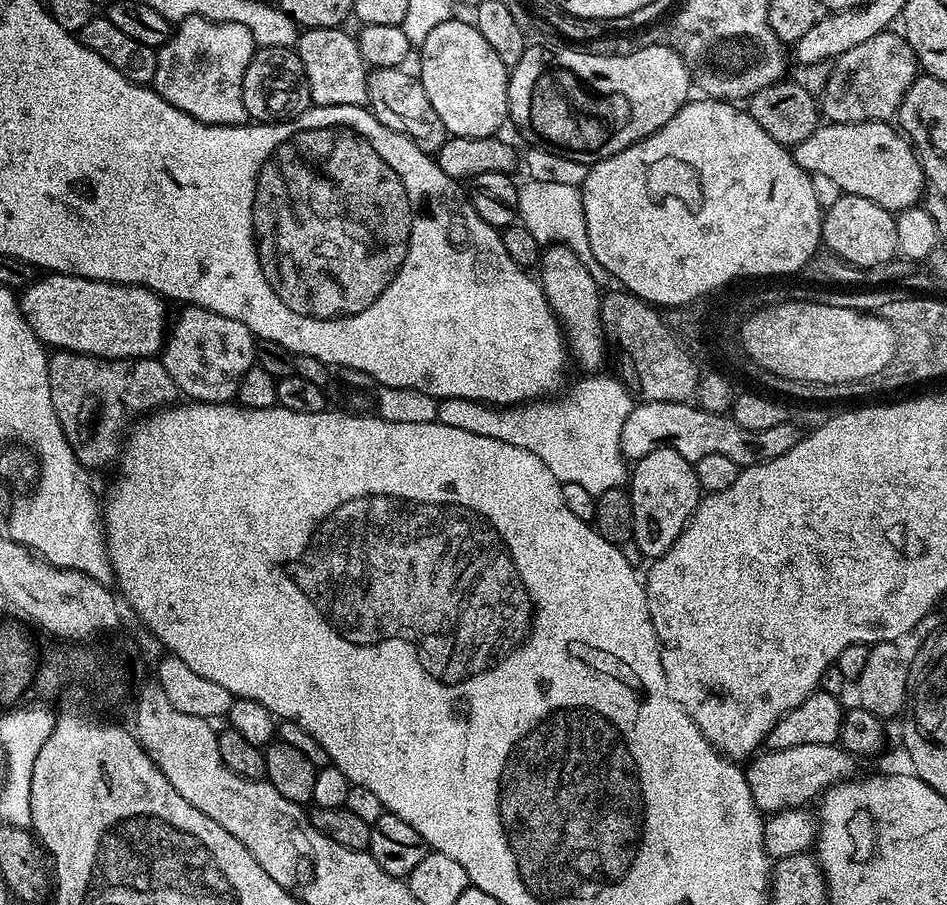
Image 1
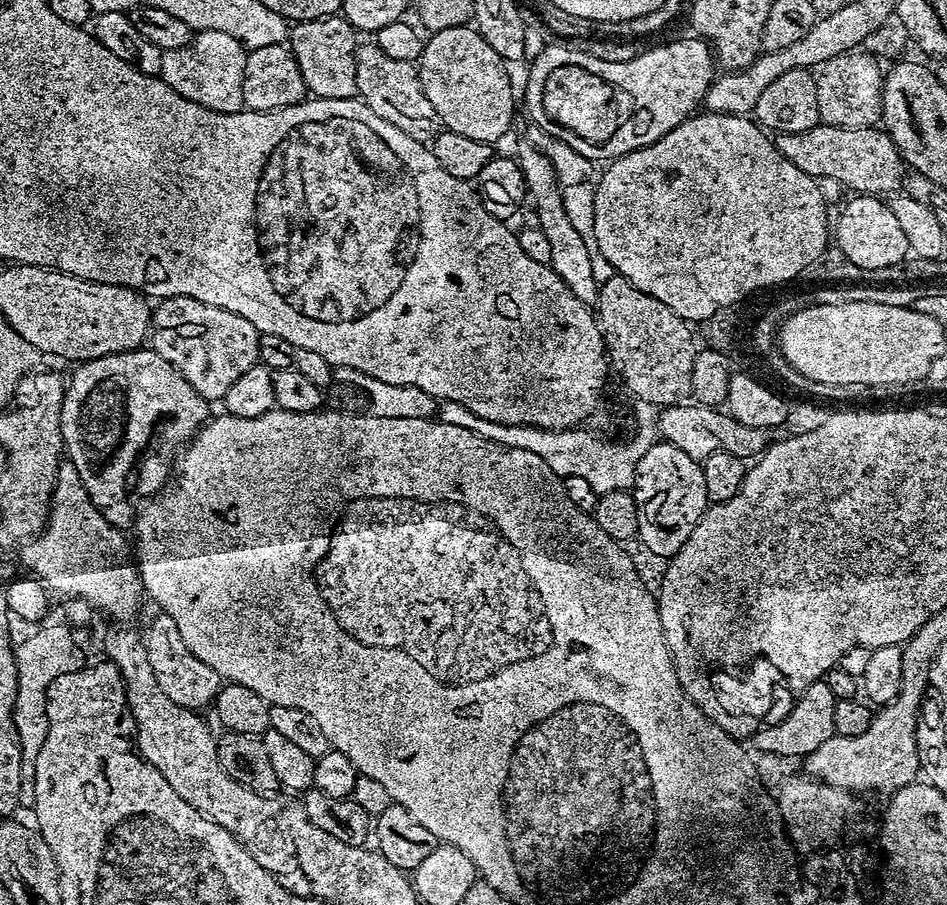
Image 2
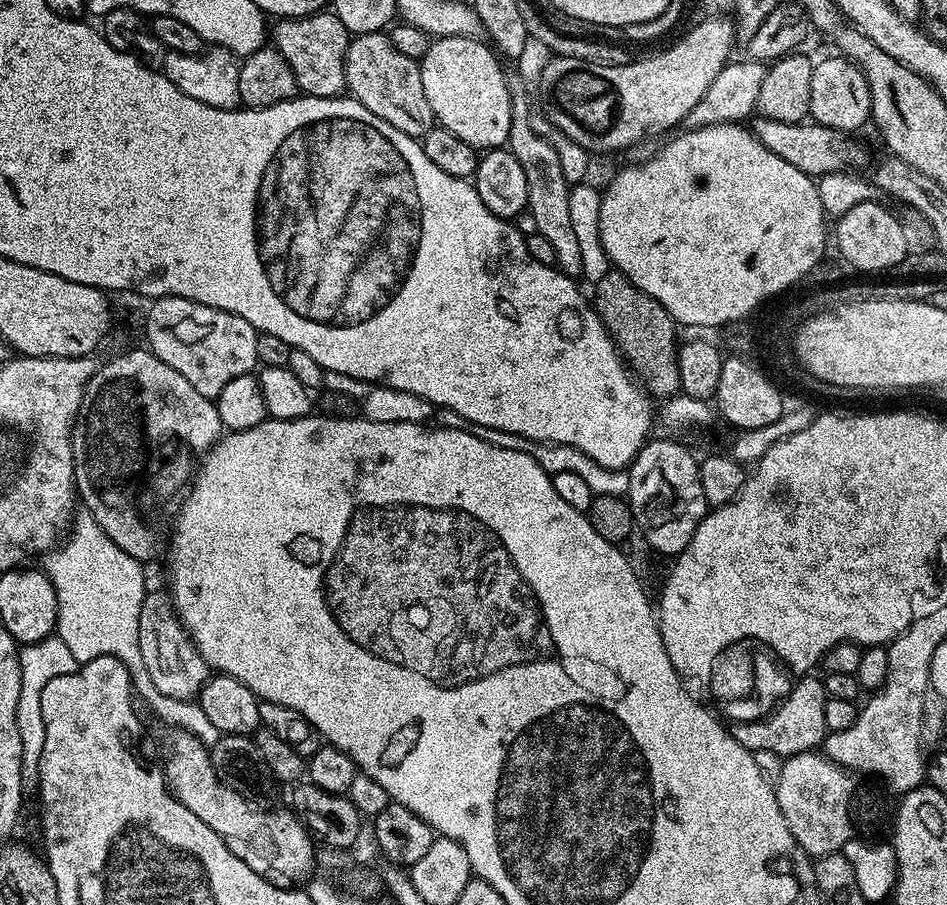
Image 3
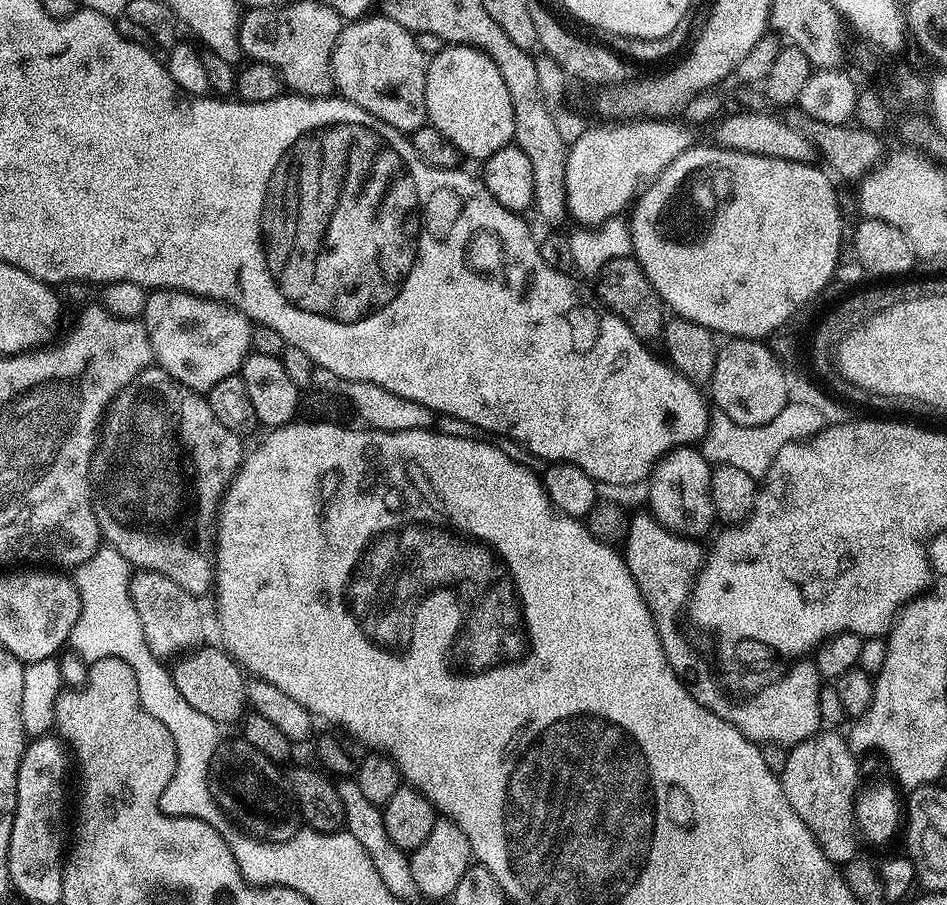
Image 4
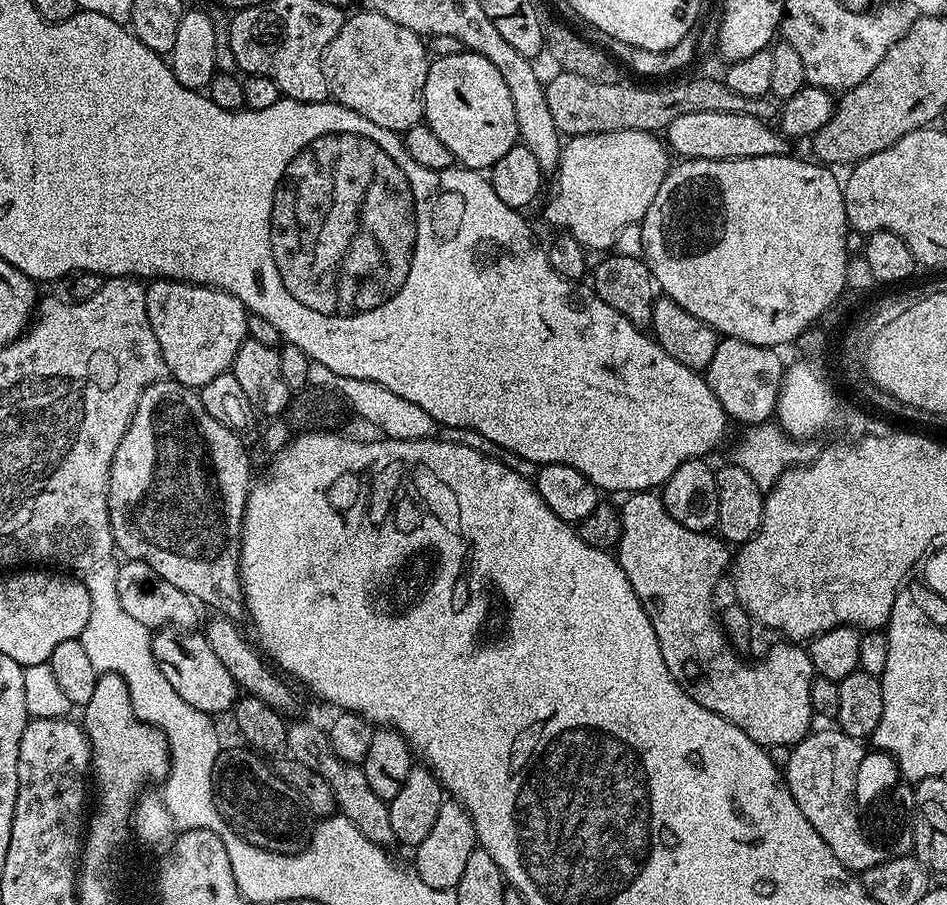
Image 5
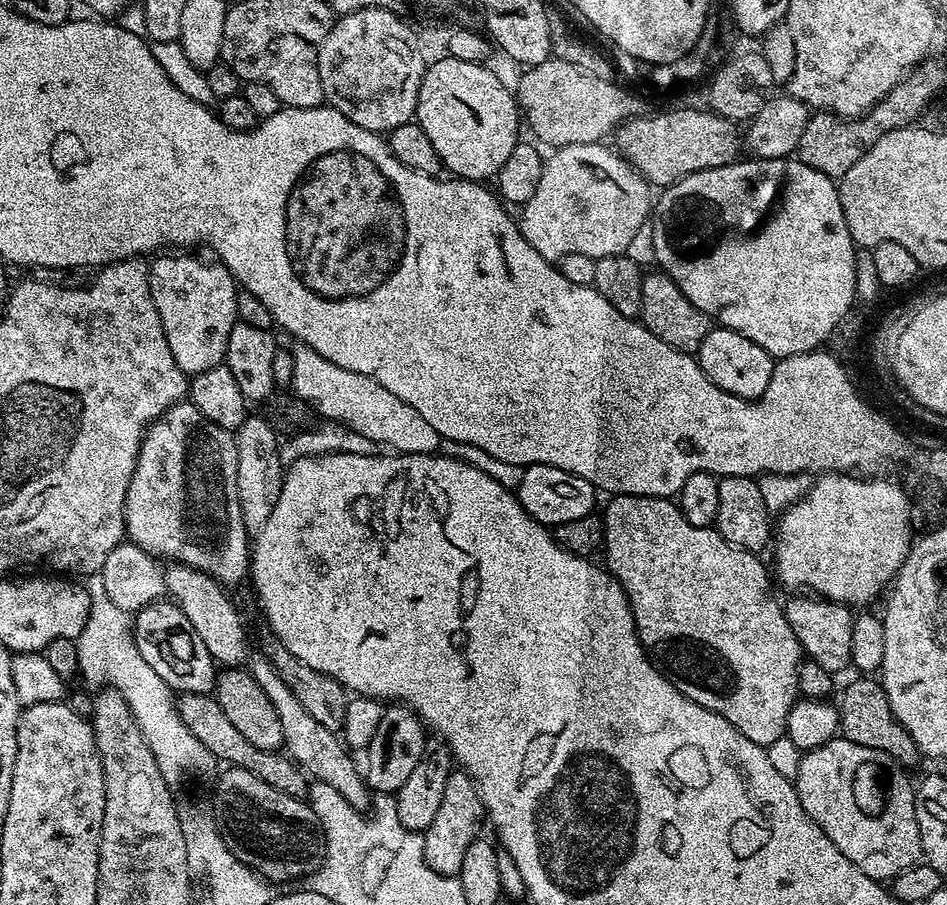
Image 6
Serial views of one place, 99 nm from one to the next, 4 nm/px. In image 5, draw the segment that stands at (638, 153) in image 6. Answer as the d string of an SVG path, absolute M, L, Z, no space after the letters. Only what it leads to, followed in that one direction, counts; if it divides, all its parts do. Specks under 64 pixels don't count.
M733 112L682 114L682 118L674 118L666 130L667 147L675 155L677 152L677 157L685 160L741 160L783 156L789 151L787 143L789 141L771 123L750 114Z

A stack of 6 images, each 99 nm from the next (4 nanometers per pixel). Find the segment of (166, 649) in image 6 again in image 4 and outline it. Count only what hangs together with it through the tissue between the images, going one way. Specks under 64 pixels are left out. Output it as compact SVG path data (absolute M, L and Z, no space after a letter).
M201 646L195 649L190 655L181 659L179 661L181 664L177 668L173 667L171 673L178 690L182 690L182 698L186 698L186 702L190 702L194 710L206 714L206 718L210 718L218 725L227 726L236 719L237 723L245 715L248 686L240 665L228 655L227 651L217 648Z

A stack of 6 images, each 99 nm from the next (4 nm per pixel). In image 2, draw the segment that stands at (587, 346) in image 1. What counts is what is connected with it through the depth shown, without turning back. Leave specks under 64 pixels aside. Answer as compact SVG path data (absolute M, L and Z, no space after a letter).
M525 142L520 148L518 163L524 175L524 187L530 193L530 204L532 200L536 207L535 223L542 230L542 234L550 238L550 266L554 274L572 291L574 298L581 300L584 305L595 305L596 297L600 295L600 285L594 278L594 266L590 266L590 253L566 215L562 187L555 178L549 158L536 146Z

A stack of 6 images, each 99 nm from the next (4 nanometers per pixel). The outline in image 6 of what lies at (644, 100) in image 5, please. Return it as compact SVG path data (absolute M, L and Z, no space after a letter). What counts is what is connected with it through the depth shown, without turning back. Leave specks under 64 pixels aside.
M549 58L541 64L531 65L525 72L528 73L521 78L520 85L514 88L523 123L532 127L535 139L541 145L552 144L553 149L601 143L625 120L645 111L643 102L634 93L627 92L623 83L616 84L615 79L602 81L570 62Z

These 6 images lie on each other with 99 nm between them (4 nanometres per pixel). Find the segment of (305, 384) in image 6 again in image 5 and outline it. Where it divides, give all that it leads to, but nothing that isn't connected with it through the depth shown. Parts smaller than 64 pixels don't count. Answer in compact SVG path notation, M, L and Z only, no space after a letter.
M315 362L310 366L309 381L316 386L332 386L335 391L346 401L347 407L352 408L368 424L373 424L377 428L377 433L383 434L389 440L427 440L437 435L438 425L422 406L414 406L414 402L406 402L406 398L398 398L394 390L386 390L378 382L369 380L359 380L358 378L346 378L336 376L326 366Z

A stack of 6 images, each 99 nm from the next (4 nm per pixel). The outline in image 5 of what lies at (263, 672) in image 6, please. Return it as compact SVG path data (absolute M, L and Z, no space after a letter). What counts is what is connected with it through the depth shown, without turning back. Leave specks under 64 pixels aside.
M304 720L298 721L297 724L294 724L294 722L289 723L287 755L293 760L302 762L302 766L310 766L310 770L314 770L314 774L318 774L321 778L326 778L330 790L334 790L334 798L336 799L339 815L345 816L350 822L354 822L354 826L358 826L360 833L370 842L381 846L388 846L393 843L394 830L390 826L388 801L378 798L378 794L374 794L374 790L370 790L370 782L366 782L366 774L361 765L342 762L342 760L334 754L334 750L330 750L328 734L323 727L319 728L316 724L307 724Z

